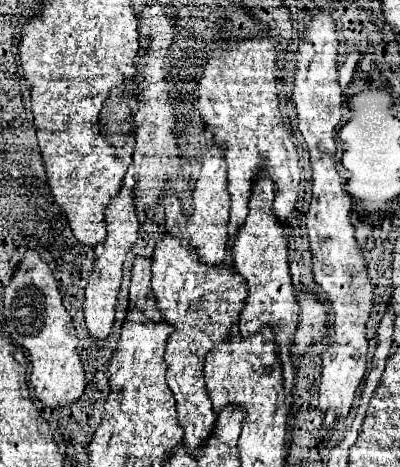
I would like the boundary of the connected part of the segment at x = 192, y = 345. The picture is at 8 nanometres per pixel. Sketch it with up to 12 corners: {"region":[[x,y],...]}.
{"region":[[185,238],[157,240],[151,286],[187,450],[215,426],[205,356],[235,332],[247,282]]}

